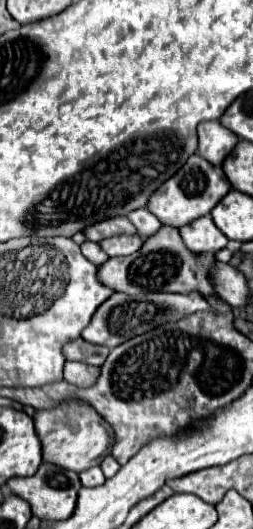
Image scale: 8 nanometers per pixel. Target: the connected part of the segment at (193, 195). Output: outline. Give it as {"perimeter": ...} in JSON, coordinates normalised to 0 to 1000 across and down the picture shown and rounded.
{"perimeter":[[[763,291],[763,295],[747,295],[747,302],[723,310],[723,318],[708,318],[708,325],[676,340],[660,340],[644,352],[628,352],[628,359],[613,359],[581,393],[644,423],[708,431],[708,427],[755,423],[763,416],[826,405],[905,359],[913,359],[913,348],[897,344],[881,321],[866,314],[842,314],[810,299],[787,299],[779,291]]]}

